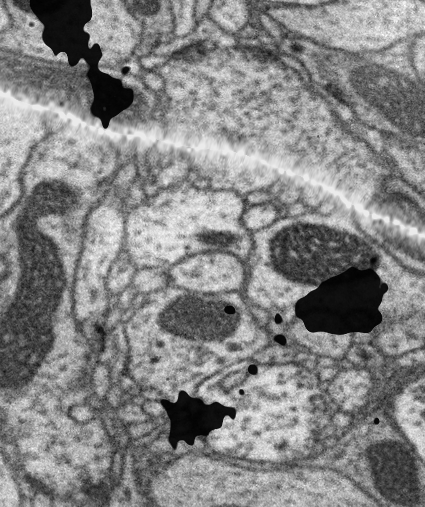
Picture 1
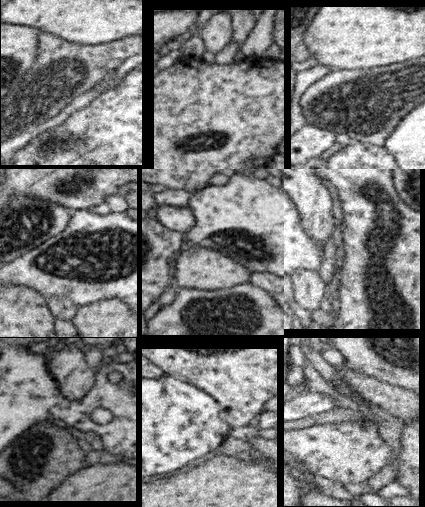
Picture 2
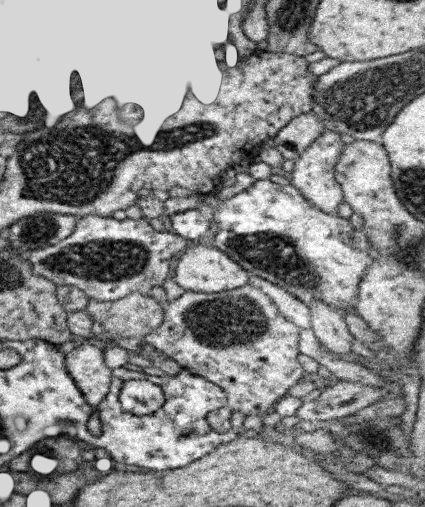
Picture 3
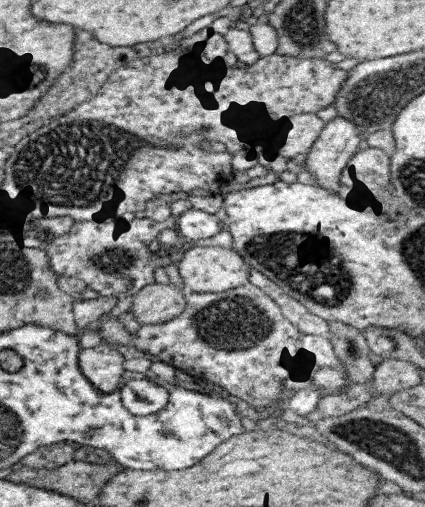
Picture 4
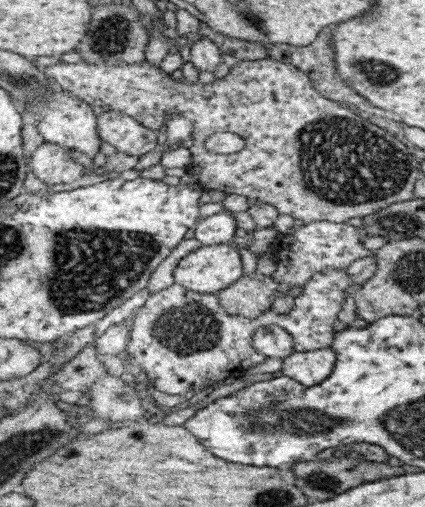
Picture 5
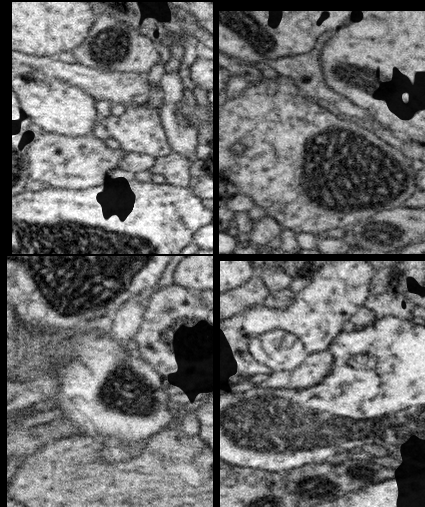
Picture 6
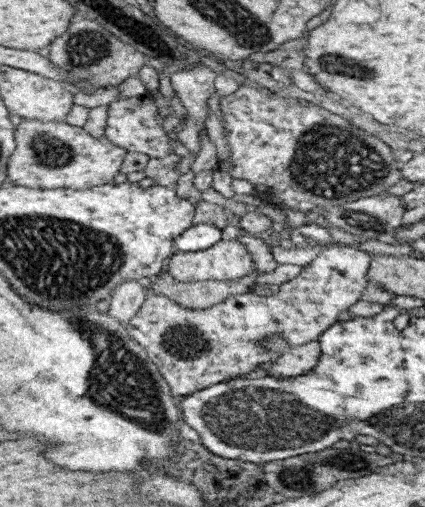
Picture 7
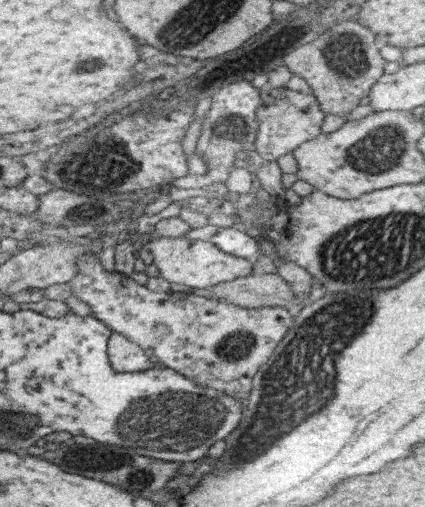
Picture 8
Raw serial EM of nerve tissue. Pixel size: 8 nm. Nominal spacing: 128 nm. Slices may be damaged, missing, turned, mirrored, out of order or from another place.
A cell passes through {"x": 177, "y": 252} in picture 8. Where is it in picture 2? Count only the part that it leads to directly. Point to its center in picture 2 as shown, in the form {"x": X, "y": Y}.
{"x": 200, "y": 269}

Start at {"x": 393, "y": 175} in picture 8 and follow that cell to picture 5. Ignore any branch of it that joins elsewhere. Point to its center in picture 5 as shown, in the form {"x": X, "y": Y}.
{"x": 50, "y": 163}

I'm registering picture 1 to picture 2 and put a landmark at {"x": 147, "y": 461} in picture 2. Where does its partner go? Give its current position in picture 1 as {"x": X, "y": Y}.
{"x": 264, "y": 448}

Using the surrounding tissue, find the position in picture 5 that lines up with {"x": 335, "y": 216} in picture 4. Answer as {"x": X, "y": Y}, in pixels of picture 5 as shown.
{"x": 89, "y": 216}

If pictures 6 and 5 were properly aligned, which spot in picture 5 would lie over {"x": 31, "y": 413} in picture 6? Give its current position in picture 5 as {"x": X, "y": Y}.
{"x": 25, "y": 411}

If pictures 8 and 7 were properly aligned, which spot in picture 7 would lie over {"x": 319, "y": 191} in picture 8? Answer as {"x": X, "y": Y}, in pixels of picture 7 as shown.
{"x": 105, "y": 191}

